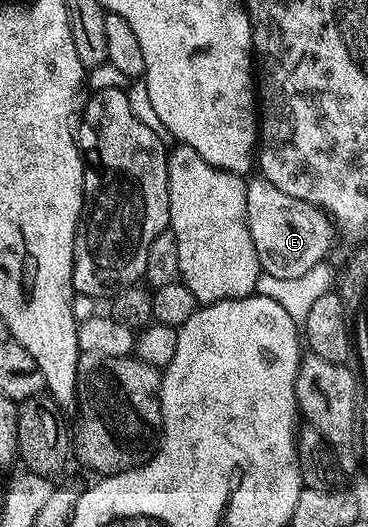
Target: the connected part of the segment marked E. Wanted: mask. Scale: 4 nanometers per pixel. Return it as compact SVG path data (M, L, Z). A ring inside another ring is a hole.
M260 176L253 177L245 183L245 219L251 234L251 244L255 246L255 256L259 256L262 271L280 279L294 279L306 275L311 268L326 261L334 249L334 231L331 229L329 216L316 206L303 200L295 200L295 196L287 196L287 192L279 192L279 188L271 184L271 180Z

